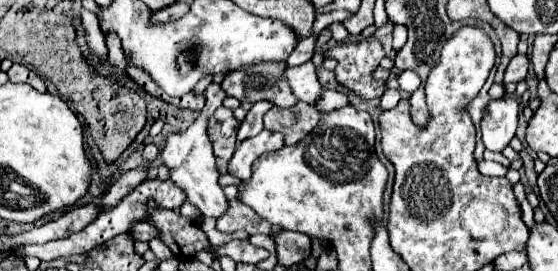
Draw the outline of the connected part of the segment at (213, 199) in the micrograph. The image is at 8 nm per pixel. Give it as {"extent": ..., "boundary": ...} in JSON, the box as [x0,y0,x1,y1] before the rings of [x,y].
{"extent":[162,83,228,219],"boundary":[[[210,83],[204,96],[206,99],[204,109],[202,109],[200,117],[196,119],[196,123],[182,133],[168,135],[166,145],[162,147],[162,161],[170,169],[170,179],[186,191],[188,201],[192,201],[192,205],[196,205],[202,211],[202,215],[218,219],[228,211],[228,199],[226,199],[222,187],[218,185],[220,173],[218,173],[216,163],[214,163],[216,157],[212,153],[212,143],[208,141],[206,127],[208,127],[208,117],[213,115],[214,111],[222,105],[222,99],[226,97],[226,93],[216,83]]]}

